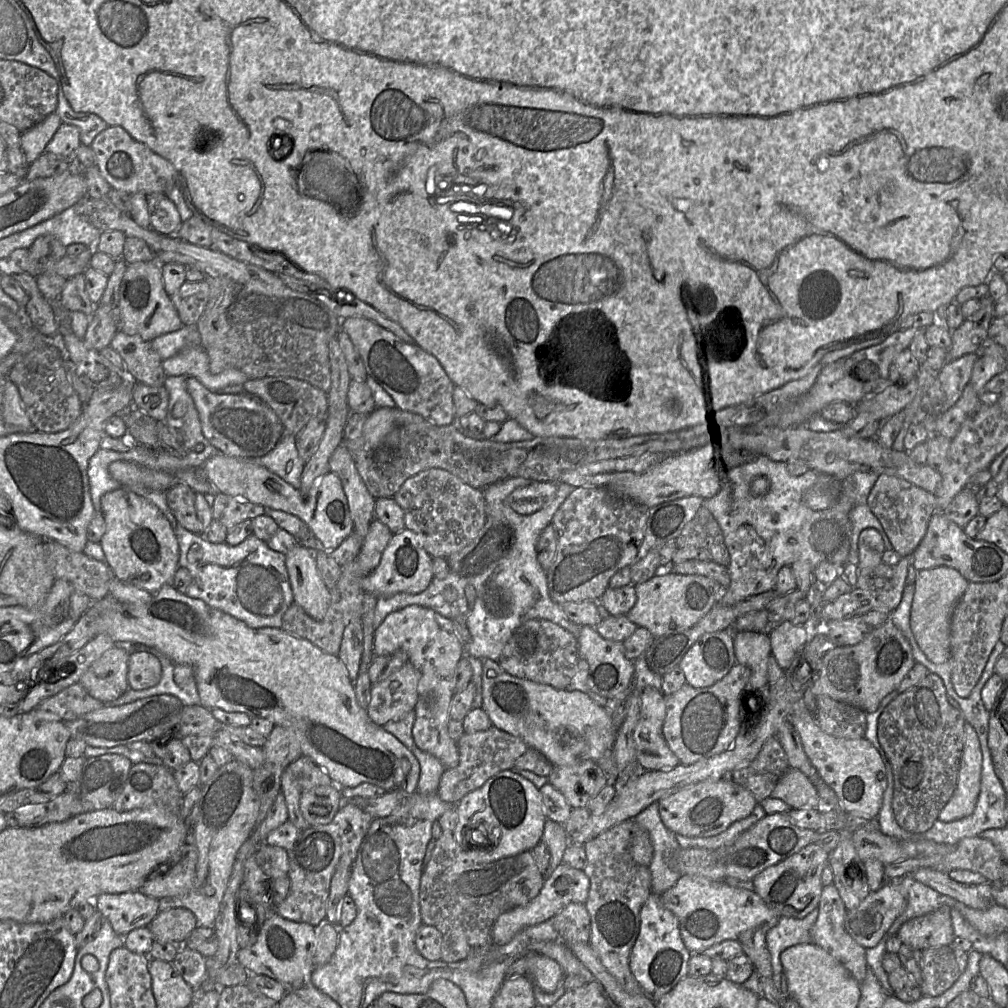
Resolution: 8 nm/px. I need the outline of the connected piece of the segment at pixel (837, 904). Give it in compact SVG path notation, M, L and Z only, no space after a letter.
M830 884L823 887L820 900L817 906L818 916L814 925L810 929L810 940L820 946L838 961L840 961L851 976L861 984L866 977L866 949L858 946L847 934L845 927L846 908L839 895L837 888Z

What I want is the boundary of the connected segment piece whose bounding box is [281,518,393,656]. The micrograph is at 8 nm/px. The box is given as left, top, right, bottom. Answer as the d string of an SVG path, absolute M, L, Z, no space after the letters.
M374 518L369 525L358 554L350 562L340 567L341 574L336 585L332 589L328 589L331 598L324 618L322 620L311 618L303 608L293 602L282 617L281 629L291 635L310 641L328 654L337 656L345 627L353 618L361 619L365 593L362 588L362 580L378 566L392 535L393 533L386 525Z

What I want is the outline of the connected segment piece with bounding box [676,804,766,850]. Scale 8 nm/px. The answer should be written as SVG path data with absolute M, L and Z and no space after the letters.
M757 804L750 815L735 821L723 832L711 837L683 837L676 835L676 840L681 847L698 847L717 849L732 844L745 830L754 825L766 815L765 810Z

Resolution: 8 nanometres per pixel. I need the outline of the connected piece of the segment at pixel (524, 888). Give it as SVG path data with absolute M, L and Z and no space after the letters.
M443 831L440 838L437 840L435 844L429 862L424 867L421 876L419 890L420 914L423 924L434 926L442 934L443 941L442 941L441 960L448 963L458 962L466 959L470 955L470 953L476 949L488 949L487 948L488 946L494 945L492 944L491 931L497 918L508 910L529 903L539 894L543 886L543 883L544 883L544 874L539 871L531 851L525 851L515 856L503 858L491 863L476 862L472 860L470 856L467 854L467 852L459 846L452 832Z

